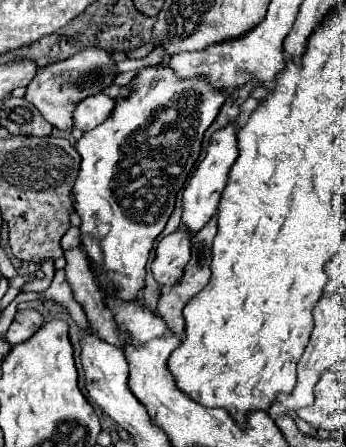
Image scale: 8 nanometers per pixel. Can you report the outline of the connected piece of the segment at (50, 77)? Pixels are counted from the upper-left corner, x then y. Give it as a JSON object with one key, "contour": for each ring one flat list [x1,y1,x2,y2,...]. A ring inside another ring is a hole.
{"contour":[[84,49,64,61,40,67,32,83,26,87,26,101,32,103,46,121,50,121,54,127,60,131,66,131,72,127,72,111,74,107,90,97,100,93,104,87,112,85,114,77,118,75,116,63,108,57,106,51,102,49]]}

